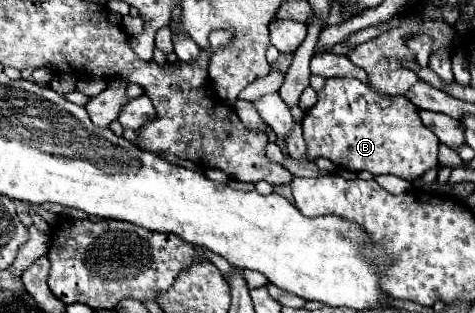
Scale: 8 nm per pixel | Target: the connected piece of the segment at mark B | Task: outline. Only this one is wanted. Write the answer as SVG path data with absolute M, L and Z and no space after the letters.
M329 78L317 92L317 104L303 118L307 160L327 158L351 172L369 170L373 176L393 174L405 180L421 178L429 168L437 168L439 138L429 130L407 98L389 98L373 92L353 78Z

